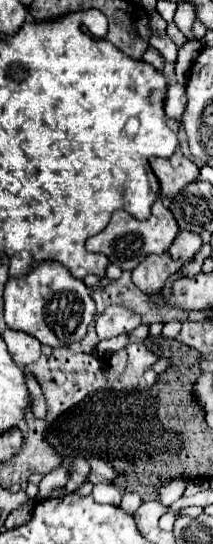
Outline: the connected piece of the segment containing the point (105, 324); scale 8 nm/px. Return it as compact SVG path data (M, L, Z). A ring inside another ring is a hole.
M112 305L96 319L96 333L100 339L112 339L122 333L130 333L140 325L140 315L128 311L126 307Z

